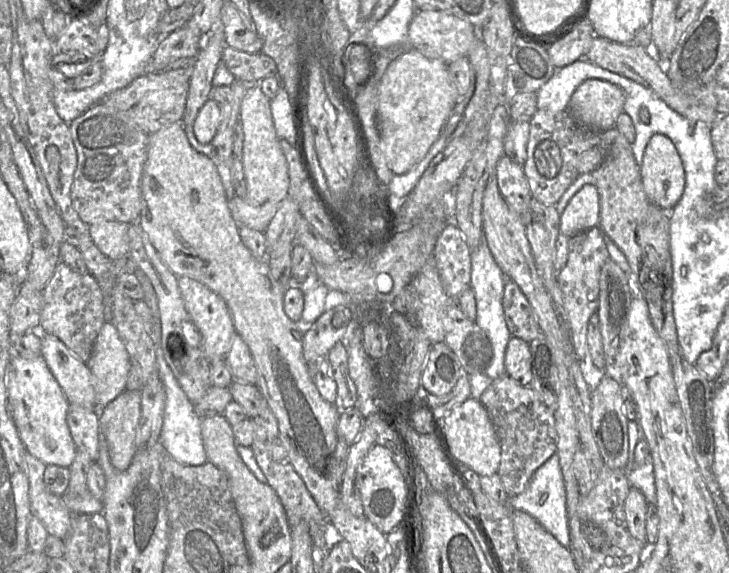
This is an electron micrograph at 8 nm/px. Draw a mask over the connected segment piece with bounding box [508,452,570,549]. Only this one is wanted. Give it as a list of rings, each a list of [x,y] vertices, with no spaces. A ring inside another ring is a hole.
[[[556,452],[534,472],[524,492],[508,498],[508,505],[512,510],[524,511],[530,514],[564,547],[570,549],[566,491],[559,456]]]

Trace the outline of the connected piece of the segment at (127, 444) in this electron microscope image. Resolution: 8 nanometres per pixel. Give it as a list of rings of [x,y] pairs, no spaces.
[[[124,390],[105,407],[97,409],[100,431],[108,444],[110,462],[119,471],[128,469],[136,453],[140,403],[141,391]]]

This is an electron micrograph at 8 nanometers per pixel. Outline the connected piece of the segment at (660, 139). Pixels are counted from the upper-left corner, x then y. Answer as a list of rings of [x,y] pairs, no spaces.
[[[654,134],[644,152],[641,179],[648,199],[669,212],[680,200],[685,172],[678,151],[664,134]]]

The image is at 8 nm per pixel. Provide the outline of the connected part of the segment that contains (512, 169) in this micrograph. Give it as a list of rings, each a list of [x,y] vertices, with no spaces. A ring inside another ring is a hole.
[[[503,155],[496,165],[496,177],[503,198],[517,214],[522,216],[529,209],[532,199],[523,165]]]

